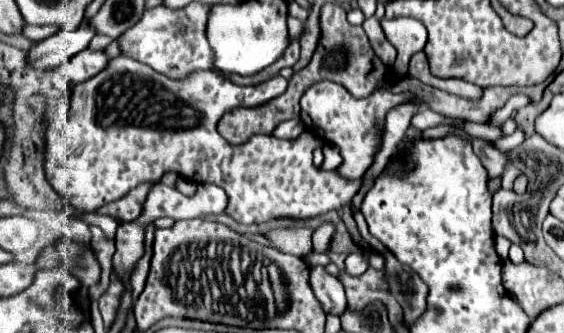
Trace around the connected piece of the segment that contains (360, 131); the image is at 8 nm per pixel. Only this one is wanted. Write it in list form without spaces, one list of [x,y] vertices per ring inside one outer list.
[[[324,80],[324,82],[312,84],[312,86],[304,92],[304,96],[302,96],[302,100],[300,100],[300,119],[306,129],[312,130],[325,142],[340,148],[342,164],[336,168],[336,172],[338,172],[342,178],[346,178],[346,180],[356,180],[356,178],[360,178],[360,176],[368,170],[368,166],[374,162],[374,156],[376,156],[376,152],[378,152],[378,148],[380,148],[382,130],[384,130],[384,114],[386,114],[392,106],[396,106],[396,104],[400,104],[400,102],[406,102],[406,100],[416,100],[416,102],[420,104],[420,100],[418,100],[416,96],[412,96],[412,94],[394,94],[394,92],[390,92],[390,90],[374,90],[374,92],[372,92],[370,96],[366,96],[366,98],[354,98],[354,96],[352,96],[346,88],[342,88],[340,84]]]

